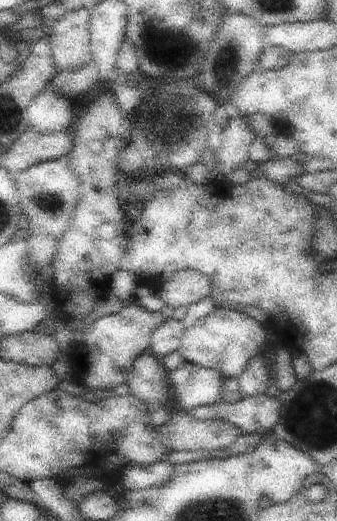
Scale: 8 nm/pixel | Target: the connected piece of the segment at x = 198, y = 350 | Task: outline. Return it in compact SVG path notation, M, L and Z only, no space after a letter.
M214 308L208 316L198 320L188 330L184 328L184 334L180 338L178 352L184 356L186 362L192 362L202 368L212 368L224 374L224 378L240 378L240 374L246 370L248 362L256 358L266 348L266 326L258 324L250 316L238 310L228 308Z

